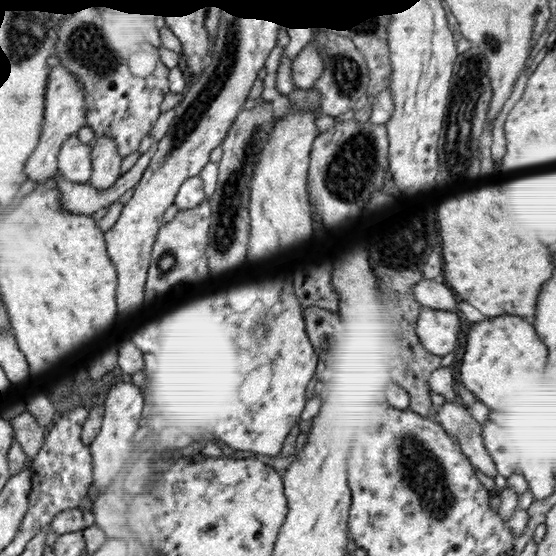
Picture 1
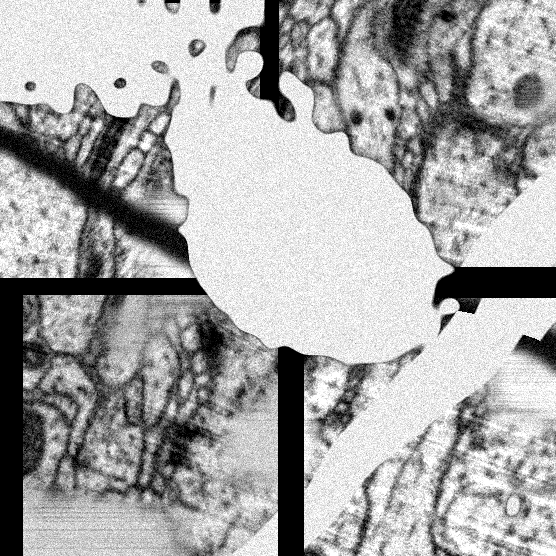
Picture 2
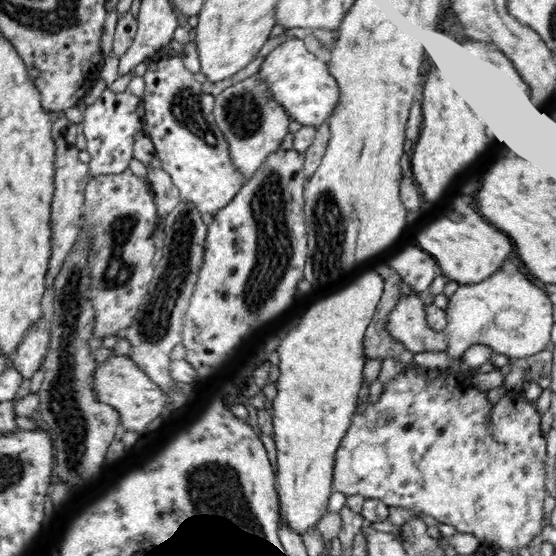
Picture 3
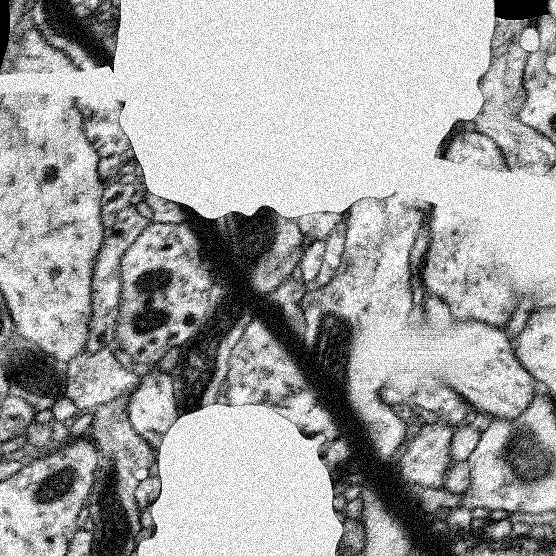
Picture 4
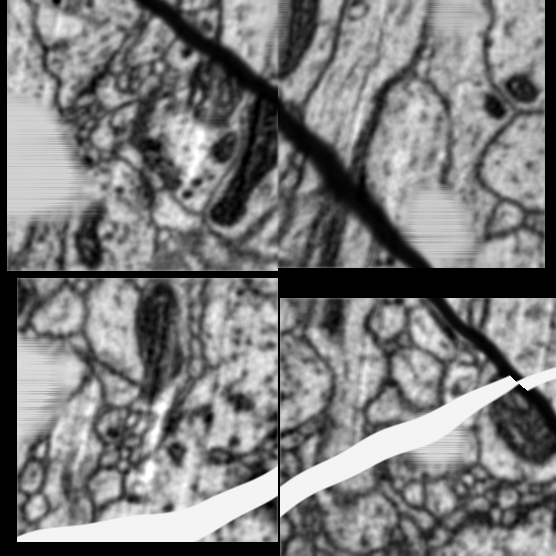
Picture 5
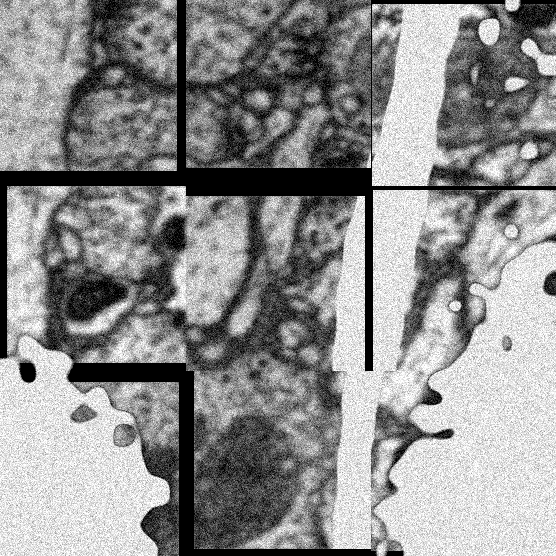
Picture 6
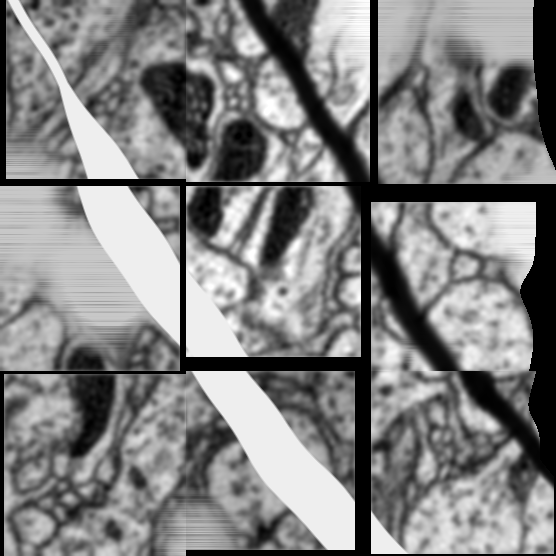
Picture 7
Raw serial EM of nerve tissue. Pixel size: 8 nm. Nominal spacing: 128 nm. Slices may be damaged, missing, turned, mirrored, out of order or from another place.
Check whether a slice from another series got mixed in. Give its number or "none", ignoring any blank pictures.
6

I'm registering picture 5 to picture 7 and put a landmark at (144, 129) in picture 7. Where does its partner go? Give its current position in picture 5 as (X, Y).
(167, 122)

